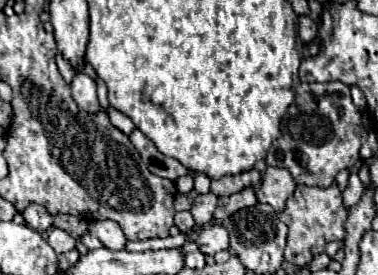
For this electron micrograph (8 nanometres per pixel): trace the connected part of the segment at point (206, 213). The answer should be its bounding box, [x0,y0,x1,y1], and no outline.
[186,192,218,236]

